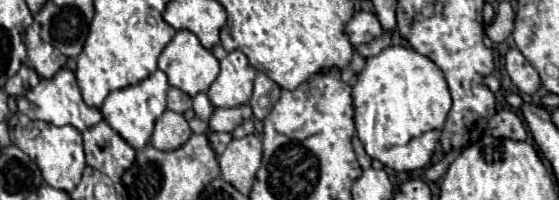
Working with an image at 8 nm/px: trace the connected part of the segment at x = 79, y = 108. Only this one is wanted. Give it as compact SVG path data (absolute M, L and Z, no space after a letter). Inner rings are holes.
M60 68L50 80L40 80L38 86L34 86L24 96L20 96L18 98L18 110L22 114L26 114L30 120L44 120L44 122L54 124L54 126L72 124L80 132L84 132L86 128L90 128L102 120L100 110L92 110L90 106L84 104L82 94L76 86L76 76L68 68Z

